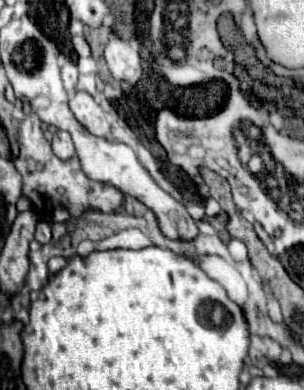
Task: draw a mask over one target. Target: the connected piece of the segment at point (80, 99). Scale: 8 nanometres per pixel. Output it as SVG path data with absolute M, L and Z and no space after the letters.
M78 91L70 99L70 111L74 117L96 137L108 137L110 135L110 125L104 117L102 107L84 91Z

